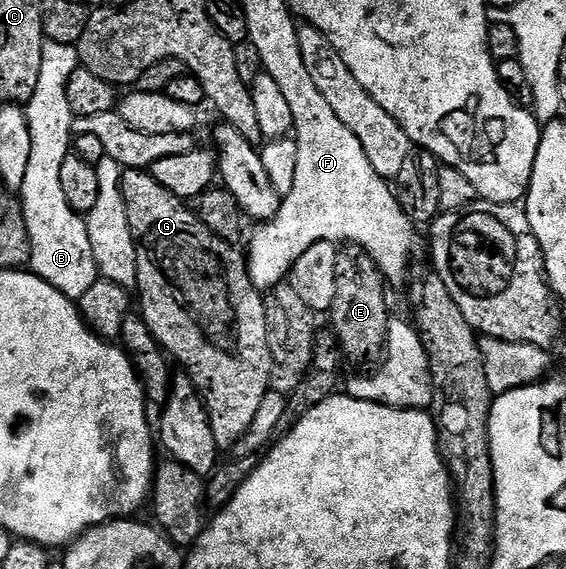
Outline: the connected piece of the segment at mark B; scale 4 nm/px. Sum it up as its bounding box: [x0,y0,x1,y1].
[18,41,100,300]

